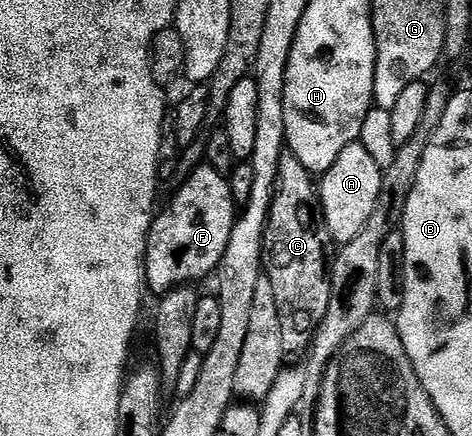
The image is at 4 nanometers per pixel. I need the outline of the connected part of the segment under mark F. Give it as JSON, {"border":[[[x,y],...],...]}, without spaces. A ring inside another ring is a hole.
{"border":[[[200,164],[186,175],[183,187],[176,192],[168,204],[167,210],[160,209],[151,224],[151,234],[147,238],[147,276],[145,286],[155,296],[162,296],[177,286],[199,284],[202,278],[216,273],[225,256],[225,248],[229,248],[229,236],[233,236],[233,228],[237,217],[237,199],[231,190],[228,175],[215,171],[208,164]]]}

